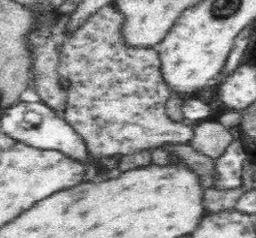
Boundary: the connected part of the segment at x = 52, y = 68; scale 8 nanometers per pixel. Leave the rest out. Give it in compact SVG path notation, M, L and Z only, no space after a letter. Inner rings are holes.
M47 16L43 18L43 24L29 36L33 43L33 88L41 97L40 102L53 111L65 110L67 91L61 87L61 76L58 73L58 50L57 43L52 40L49 32L51 25L47 24Z

